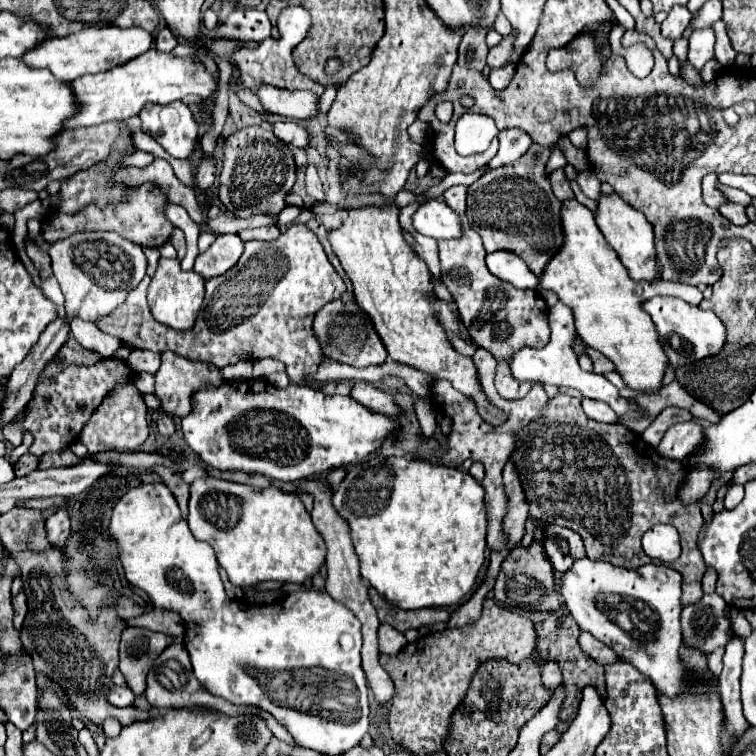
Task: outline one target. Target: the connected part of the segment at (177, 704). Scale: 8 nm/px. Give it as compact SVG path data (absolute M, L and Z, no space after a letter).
M176 643L176 645L168 645L162 655L154 661L150 673L148 673L148 689L146 689L146 699L150 701L152 707L164 707L164 709L182 709L182 707L206 707L212 711L220 711L224 715L242 715L242 713L250 713L252 715L252 707L238 707L230 701L224 701L222 697L216 697L212 693L208 693L200 681L196 681L194 673L192 673L192 665L190 665L190 657L188 651L184 649L184 645Z

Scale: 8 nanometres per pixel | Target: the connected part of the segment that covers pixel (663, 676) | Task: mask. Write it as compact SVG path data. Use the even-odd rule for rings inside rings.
M582 557L558 577L558 591L562 595L562 605L570 611L578 627L602 643L612 645L624 661L648 675L658 691L674 697L684 689L684 667L678 657L682 643L680 573L666 565L648 563L626 569Z

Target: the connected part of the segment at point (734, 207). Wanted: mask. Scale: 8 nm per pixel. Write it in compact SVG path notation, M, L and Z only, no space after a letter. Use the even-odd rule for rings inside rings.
M722 203L718 207L718 211L728 217L730 223L734 225L746 225L748 223L748 217L746 217L746 207L744 205L738 205L738 203Z

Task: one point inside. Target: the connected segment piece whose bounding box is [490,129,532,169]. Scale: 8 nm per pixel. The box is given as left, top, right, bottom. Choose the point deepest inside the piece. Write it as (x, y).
(514, 143)

